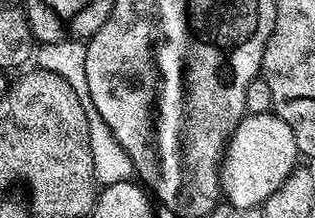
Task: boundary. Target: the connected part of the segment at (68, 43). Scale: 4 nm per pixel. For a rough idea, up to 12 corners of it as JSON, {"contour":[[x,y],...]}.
{"contour":[[38,44],[37,67],[60,74],[88,118],[99,185],[133,181],[132,158],[88,94],[86,44]]}

